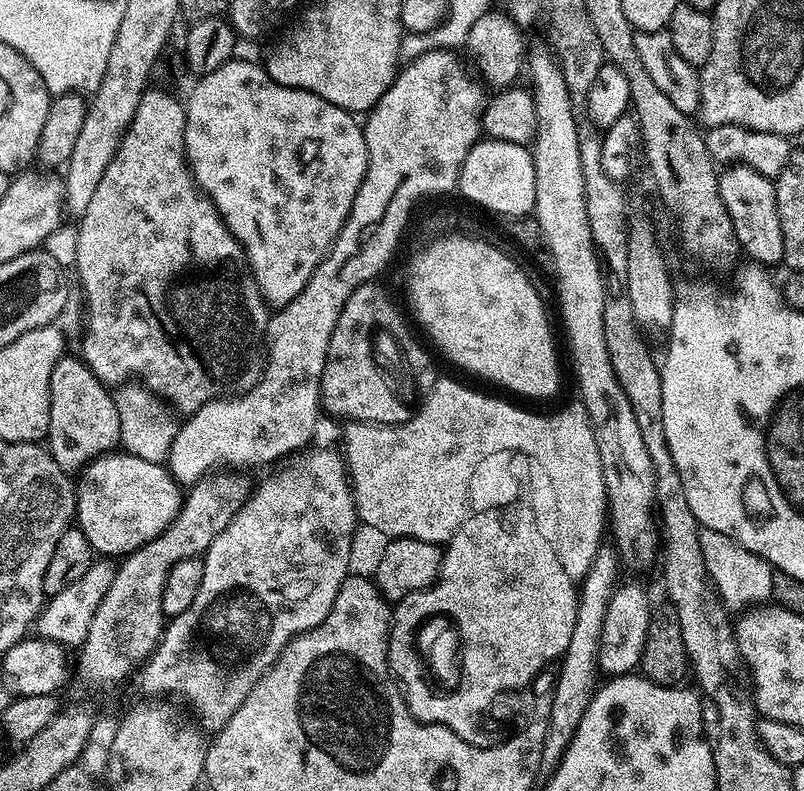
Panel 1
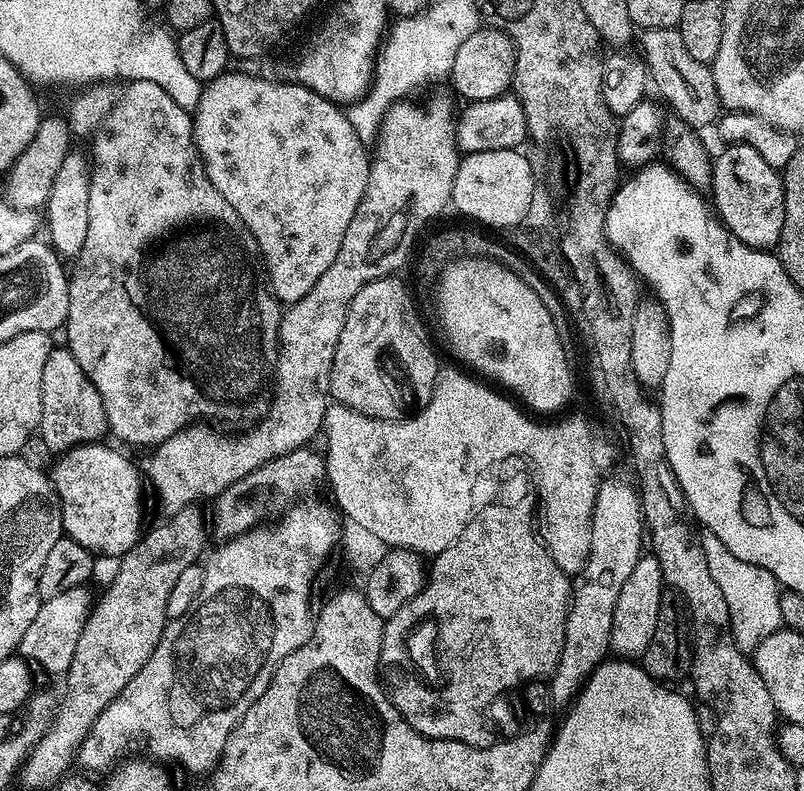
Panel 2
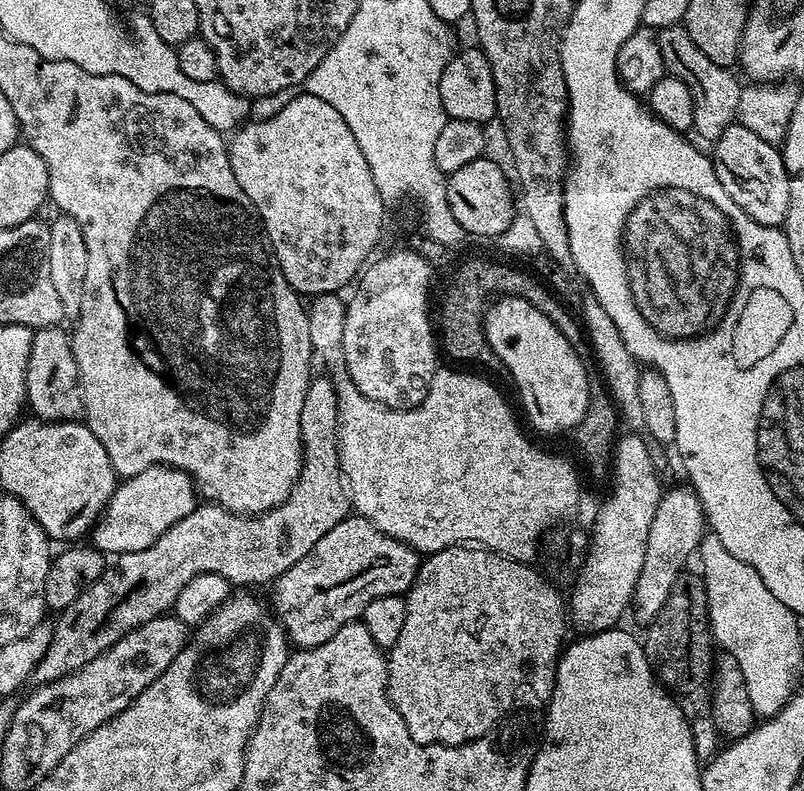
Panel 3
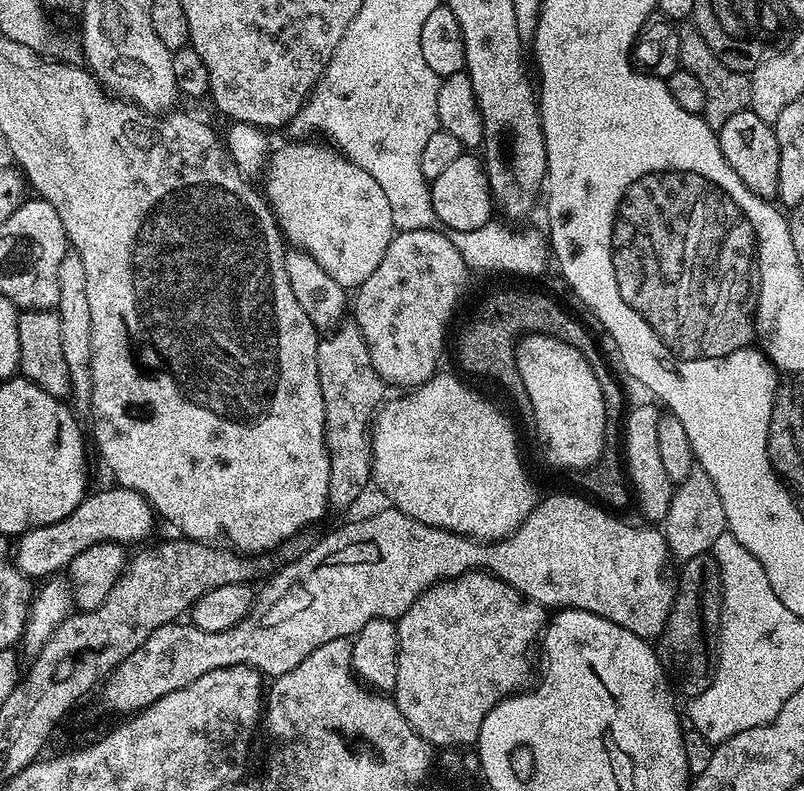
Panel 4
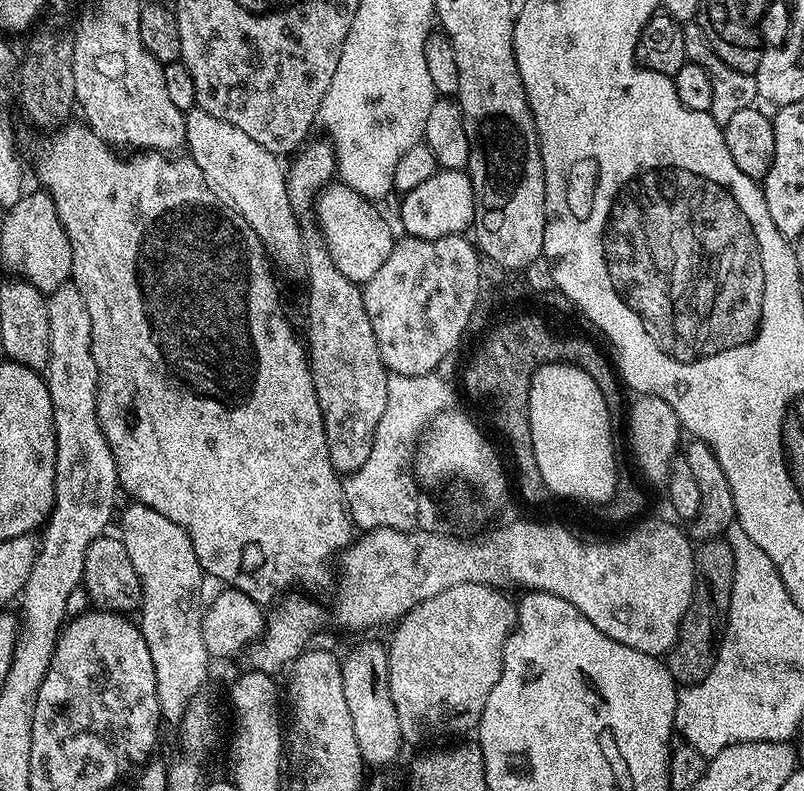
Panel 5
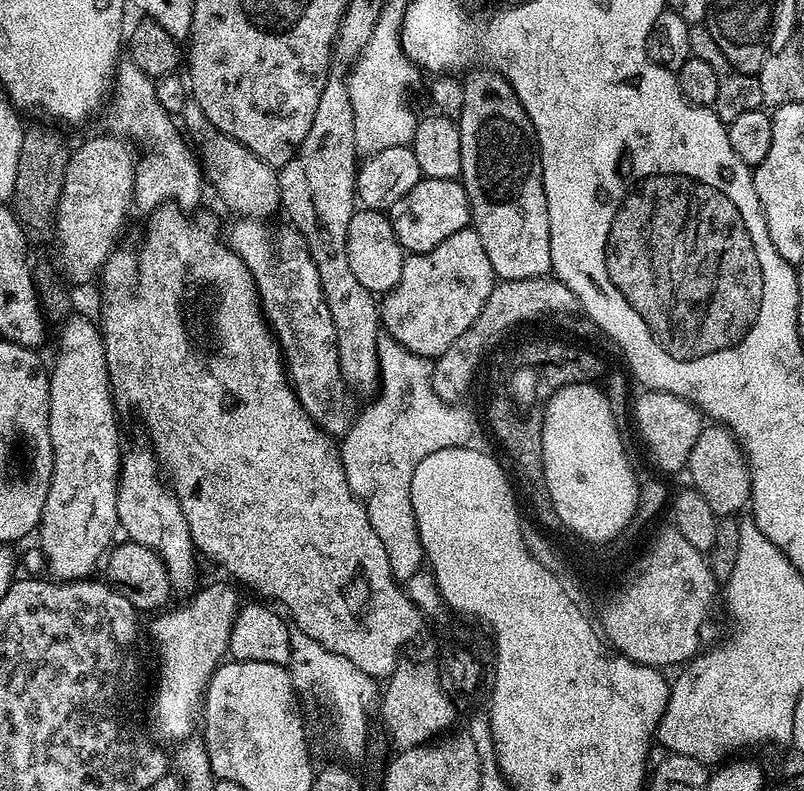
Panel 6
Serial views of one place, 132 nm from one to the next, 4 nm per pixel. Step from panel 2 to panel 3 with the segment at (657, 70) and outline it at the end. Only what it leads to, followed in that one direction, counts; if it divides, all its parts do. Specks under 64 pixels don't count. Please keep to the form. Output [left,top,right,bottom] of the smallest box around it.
[657,24,741,142]

